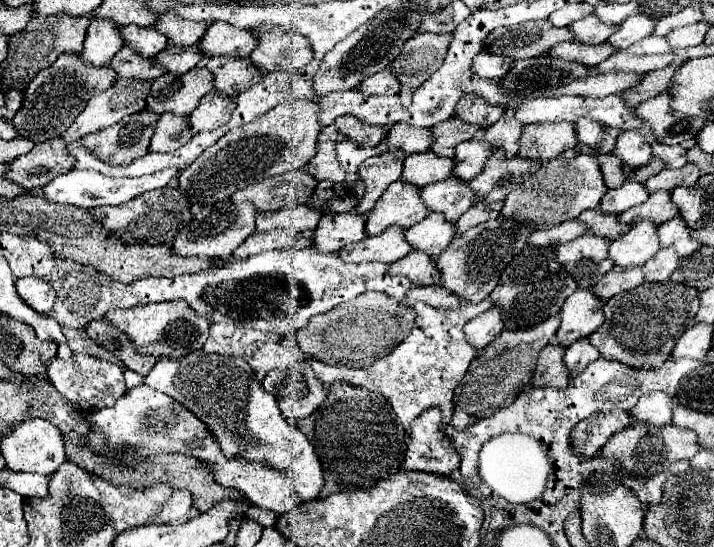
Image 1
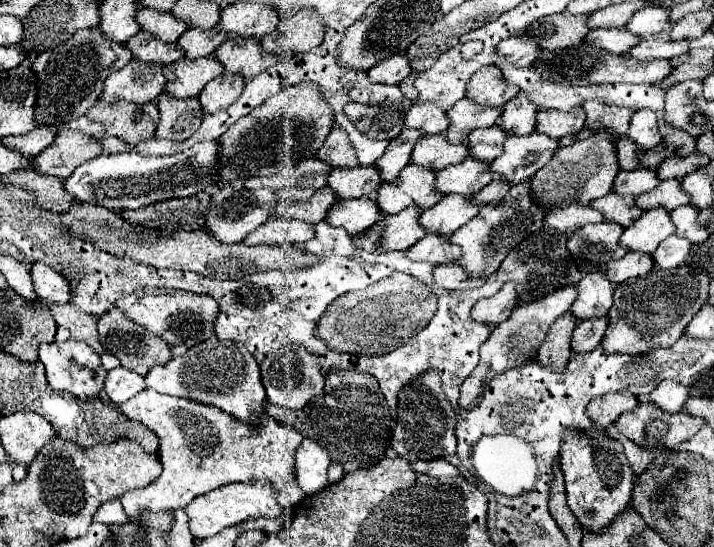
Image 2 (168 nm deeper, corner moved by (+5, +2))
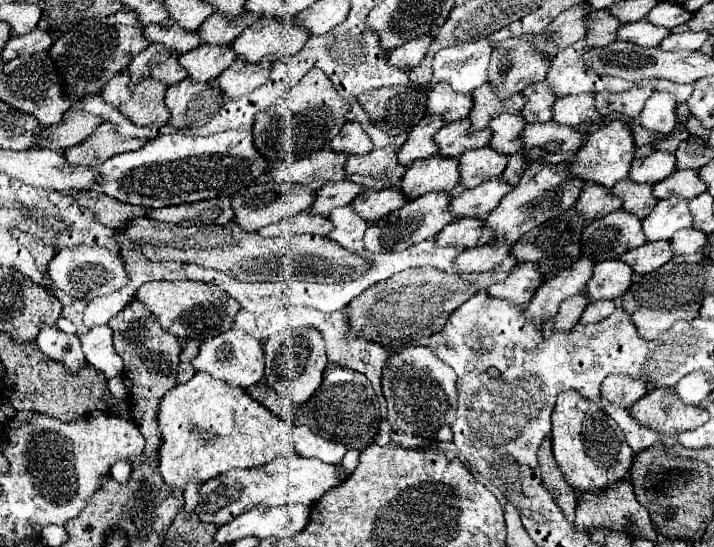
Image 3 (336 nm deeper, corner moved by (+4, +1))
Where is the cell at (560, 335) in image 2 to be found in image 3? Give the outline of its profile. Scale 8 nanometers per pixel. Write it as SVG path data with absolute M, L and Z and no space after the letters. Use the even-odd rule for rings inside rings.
M578 293L578 295L572 295L572 297L566 297L562 303L560 303L560 309L558 313L552 317L552 327L548 327L548 321L542 325L544 333L546 331L554 331L554 329L564 329L564 331L570 331L570 327L574 327L584 311L584 307L588 305L588 297L584 293Z

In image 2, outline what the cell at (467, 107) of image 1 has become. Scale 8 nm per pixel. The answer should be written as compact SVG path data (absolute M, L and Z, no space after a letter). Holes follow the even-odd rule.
M495 66L477 70L473 78L467 82L465 90L465 98L473 100L475 104L491 108L501 108L513 96L517 96L515 86L507 86L501 78L501 72Z

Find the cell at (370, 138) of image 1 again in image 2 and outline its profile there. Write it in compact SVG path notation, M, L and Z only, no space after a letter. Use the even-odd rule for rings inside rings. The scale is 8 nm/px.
M351 102L343 108L347 118L355 124L355 128L371 140L397 138L401 132L403 110L405 106L397 102L381 102L375 106L363 106L363 104Z

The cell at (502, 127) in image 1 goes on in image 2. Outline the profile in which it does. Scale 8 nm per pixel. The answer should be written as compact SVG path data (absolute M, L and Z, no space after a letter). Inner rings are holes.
M517 94L503 106L503 114L499 116L497 124L507 136L525 136L535 130L535 114L537 110L531 106L525 94Z

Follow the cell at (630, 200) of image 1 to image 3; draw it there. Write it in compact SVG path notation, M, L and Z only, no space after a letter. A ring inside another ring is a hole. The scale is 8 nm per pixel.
M652 151L648 157L632 161L630 177L640 183L658 183L676 169L676 155L668 151Z

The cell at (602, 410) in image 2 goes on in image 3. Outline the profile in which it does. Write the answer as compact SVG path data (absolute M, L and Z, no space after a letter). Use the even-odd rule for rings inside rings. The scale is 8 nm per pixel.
M608 375L602 383L602 397L620 407L632 407L644 393L646 383L628 375Z

